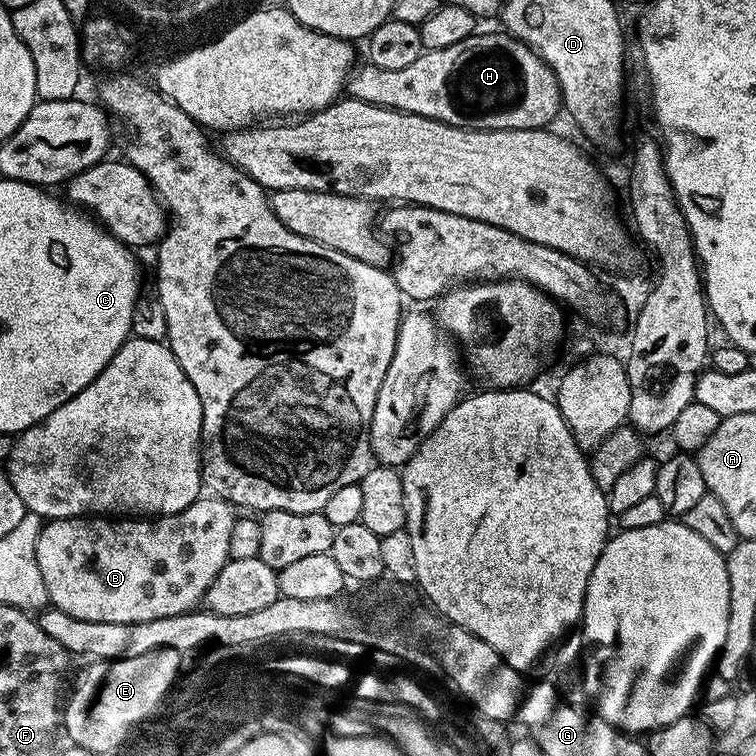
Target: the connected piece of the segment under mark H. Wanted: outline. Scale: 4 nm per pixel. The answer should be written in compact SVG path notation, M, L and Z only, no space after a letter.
M507 31L482 32L446 46L445 49L421 51L402 70L386 70L371 62L353 67L348 74L346 92L351 99L361 100L374 106L393 108L449 124L455 128L477 128L478 130L530 130L548 128L556 115L561 115L560 87L550 66L528 44L523 44Z

